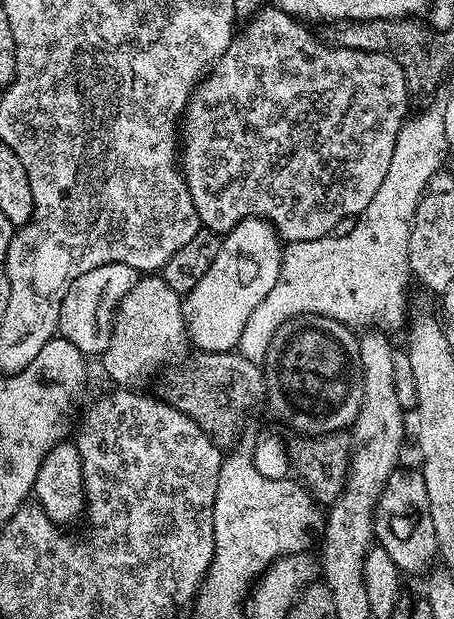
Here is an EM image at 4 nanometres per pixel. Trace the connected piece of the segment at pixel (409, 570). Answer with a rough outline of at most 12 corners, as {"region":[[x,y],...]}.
{"region":[[395,469],[375,506],[374,539],[400,572],[436,563],[427,491]]}

